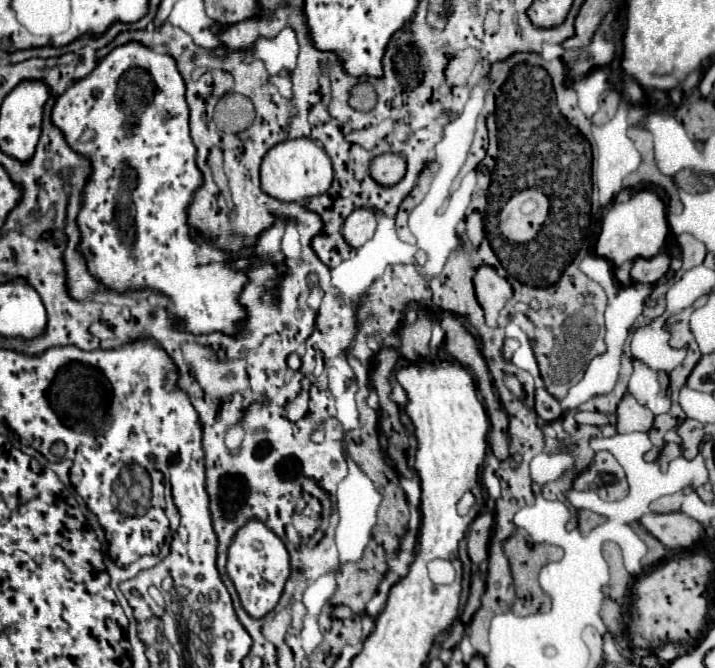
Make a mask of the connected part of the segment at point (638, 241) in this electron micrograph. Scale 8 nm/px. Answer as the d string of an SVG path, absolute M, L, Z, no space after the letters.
M643 188L635 192L627 202L609 204L603 224L601 224L601 234L599 234L595 252L607 258L609 262L613 262L615 266L621 266L623 262L635 260L639 256L643 258L657 256L665 244L667 234L669 234L669 224L667 224L665 202L655 190Z

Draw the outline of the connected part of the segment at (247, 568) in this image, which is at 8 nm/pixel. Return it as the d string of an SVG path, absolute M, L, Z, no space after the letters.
M259 520L247 522L233 538L227 556L227 574L239 594L241 606L253 618L263 618L275 608L289 578L289 554L285 544Z

